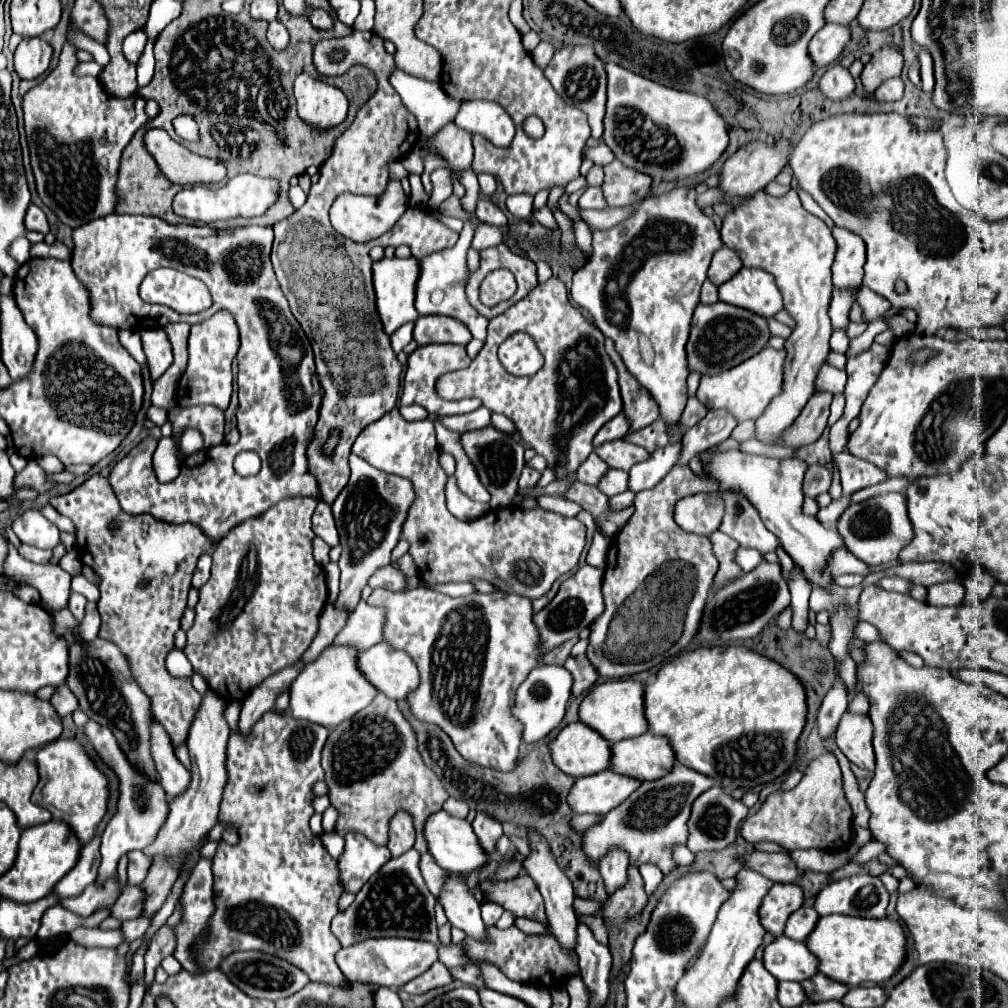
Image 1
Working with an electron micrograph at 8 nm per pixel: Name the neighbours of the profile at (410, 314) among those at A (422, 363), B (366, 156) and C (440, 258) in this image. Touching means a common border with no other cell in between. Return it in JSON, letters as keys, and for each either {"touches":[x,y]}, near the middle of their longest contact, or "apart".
{"A":"apart","B":{"touches":[375,301]},"C":{"touches":[415,288]}}

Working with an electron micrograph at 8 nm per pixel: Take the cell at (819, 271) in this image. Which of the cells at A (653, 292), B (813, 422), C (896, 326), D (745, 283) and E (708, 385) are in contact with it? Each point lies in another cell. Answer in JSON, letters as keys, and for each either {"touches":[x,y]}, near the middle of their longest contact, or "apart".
{"A":{"touches":[720,238]},"B":{"touches":[796,418]},"C":"apart","D":{"touches":[773,278]},"E":{"touches":[782,385]}}

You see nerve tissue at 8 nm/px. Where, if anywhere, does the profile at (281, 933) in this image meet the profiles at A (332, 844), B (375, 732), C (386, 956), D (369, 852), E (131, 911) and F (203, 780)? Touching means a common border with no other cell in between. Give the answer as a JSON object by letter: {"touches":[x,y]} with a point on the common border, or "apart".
{"A":{"touches":[326,849]},"B":{"touches":[320,755]},"C":{"touches":[339,966]},"D":{"touches":[338,876]},"E":"apart","F":{"touches":[226,775]}}

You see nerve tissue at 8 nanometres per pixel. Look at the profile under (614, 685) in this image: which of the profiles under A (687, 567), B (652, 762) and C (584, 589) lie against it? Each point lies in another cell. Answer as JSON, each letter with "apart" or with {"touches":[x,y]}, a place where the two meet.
{"A":{"touches":[619,678]},"B":{"touches":[629,738]},"C":"apart"}

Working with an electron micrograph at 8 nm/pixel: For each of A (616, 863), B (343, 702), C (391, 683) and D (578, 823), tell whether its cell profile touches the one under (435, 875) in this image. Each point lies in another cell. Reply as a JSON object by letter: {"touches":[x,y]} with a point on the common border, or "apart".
{"A":"apart","B":"apart","C":"apart","D":"apart"}

